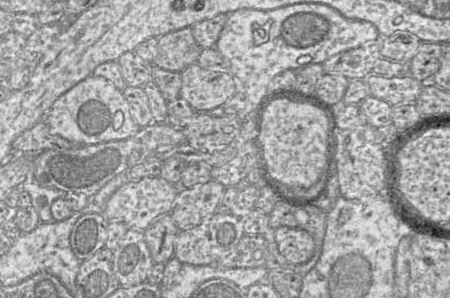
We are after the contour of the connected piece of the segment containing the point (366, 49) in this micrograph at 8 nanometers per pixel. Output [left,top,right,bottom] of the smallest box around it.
[322,41,385,80]

